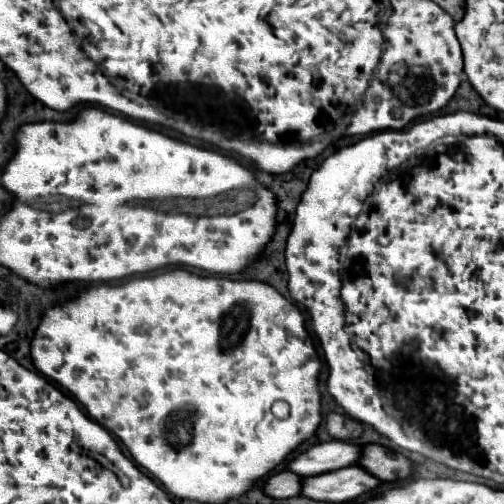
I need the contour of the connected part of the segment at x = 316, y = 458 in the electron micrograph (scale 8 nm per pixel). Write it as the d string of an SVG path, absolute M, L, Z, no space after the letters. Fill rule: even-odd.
M329 440L329 442L315 444L307 452L295 456L285 466L285 470L295 472L297 476L315 476L315 474L323 474L323 472L331 472L355 464L359 454L361 454L361 446L357 444Z

